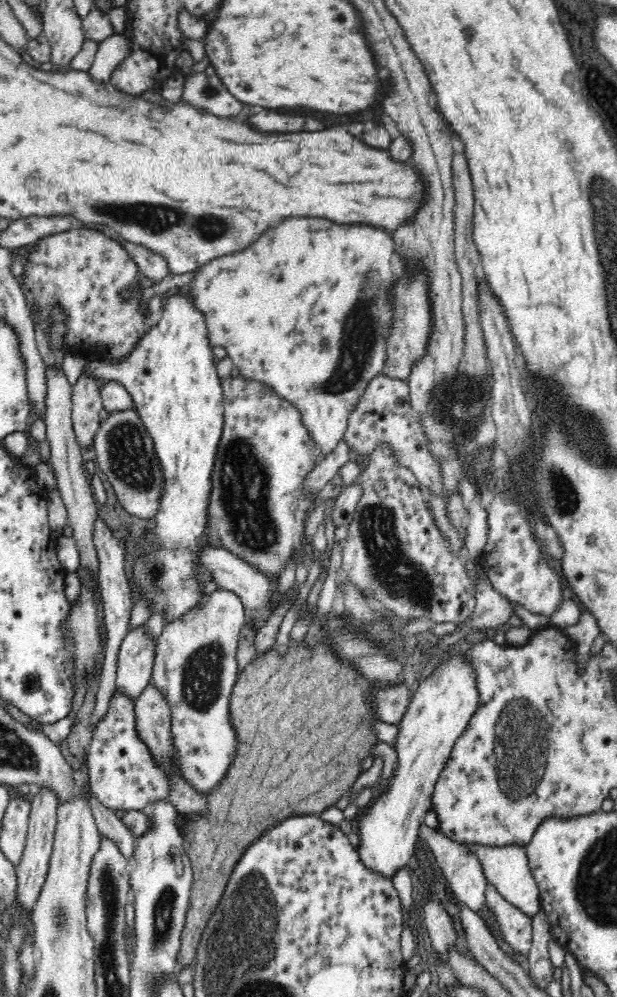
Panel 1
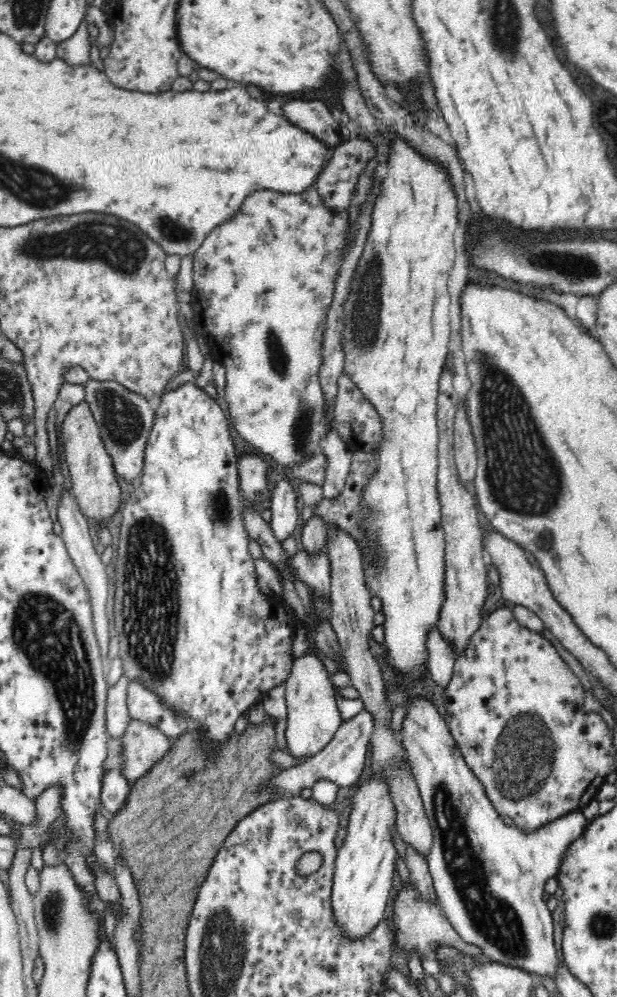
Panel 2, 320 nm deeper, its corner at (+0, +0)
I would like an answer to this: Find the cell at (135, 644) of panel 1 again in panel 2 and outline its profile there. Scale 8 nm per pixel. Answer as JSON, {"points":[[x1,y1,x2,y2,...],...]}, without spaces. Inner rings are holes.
{"points":[[126,675,108,689,106,700,106,732,111,739,120,739,128,726,130,715,126,706,126,688,129,684]]}

